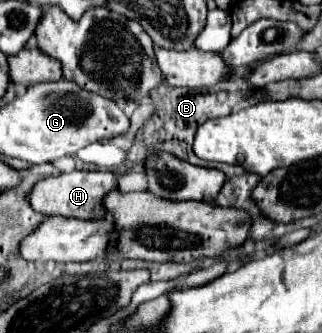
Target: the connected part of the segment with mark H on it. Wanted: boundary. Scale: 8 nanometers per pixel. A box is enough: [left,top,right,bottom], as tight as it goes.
[29,170,121,220]

